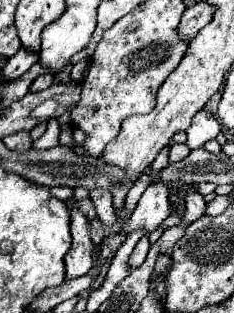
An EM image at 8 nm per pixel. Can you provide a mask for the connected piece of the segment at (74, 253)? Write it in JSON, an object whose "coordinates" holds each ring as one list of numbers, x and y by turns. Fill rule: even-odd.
{"coordinates":[[68,199,66,205,72,211,72,247,66,253,66,279,82,277,92,267,92,243,90,243,90,223,78,209,74,199]]}

